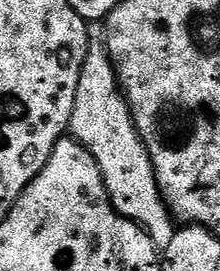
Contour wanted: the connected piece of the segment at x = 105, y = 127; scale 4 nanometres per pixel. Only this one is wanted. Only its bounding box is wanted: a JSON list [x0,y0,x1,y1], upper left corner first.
[68,22,177,250]

